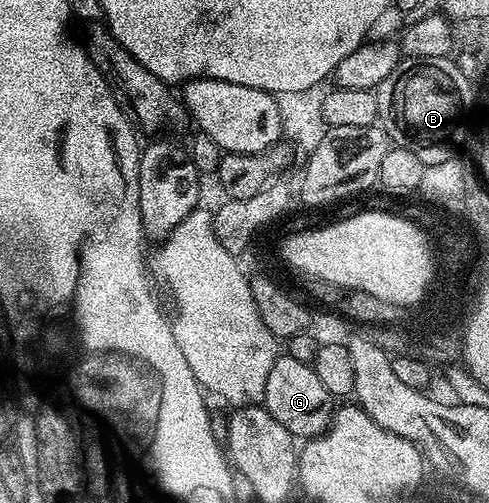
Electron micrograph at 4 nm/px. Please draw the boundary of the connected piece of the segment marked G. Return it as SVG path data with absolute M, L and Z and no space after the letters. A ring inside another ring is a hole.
M289 356L276 357L273 368L269 368L269 380L265 380L265 392L262 405L277 420L277 424L285 424L289 433L299 440L310 440L319 437L331 424L333 417L333 396L317 380L314 365L293 360Z

